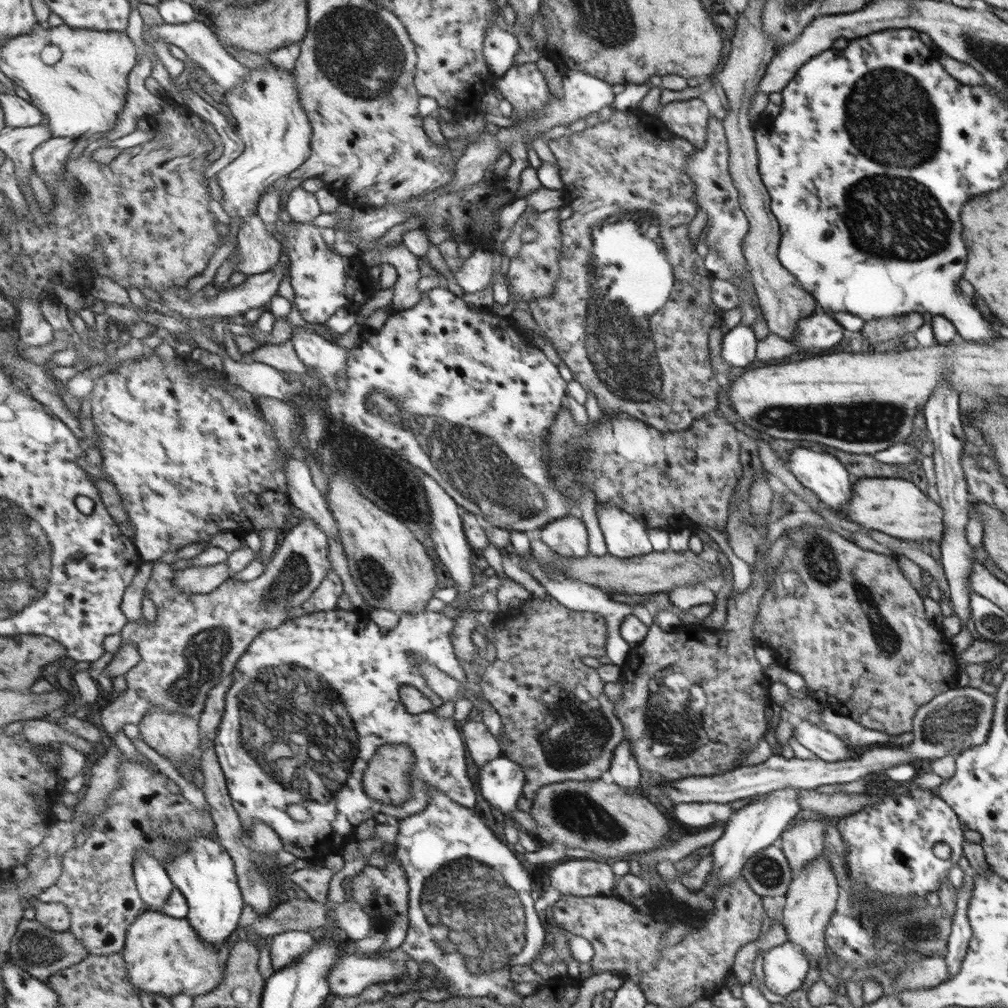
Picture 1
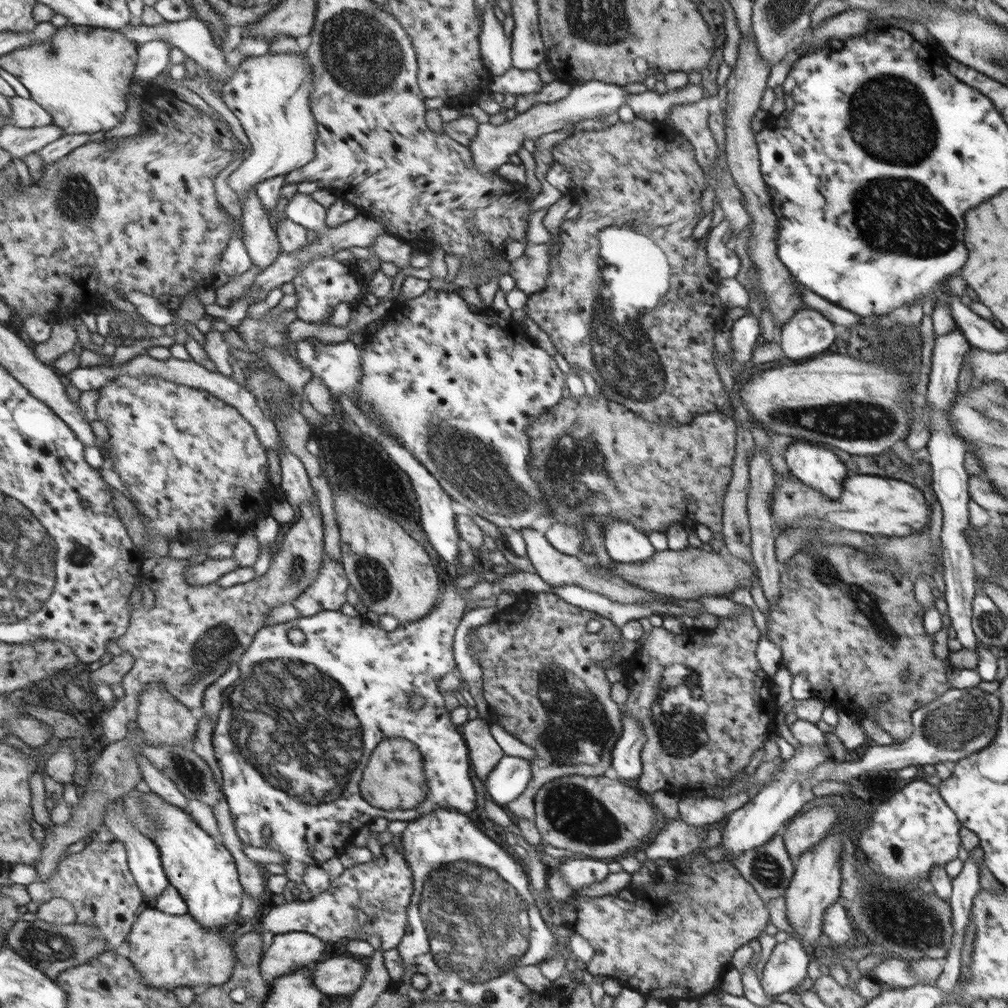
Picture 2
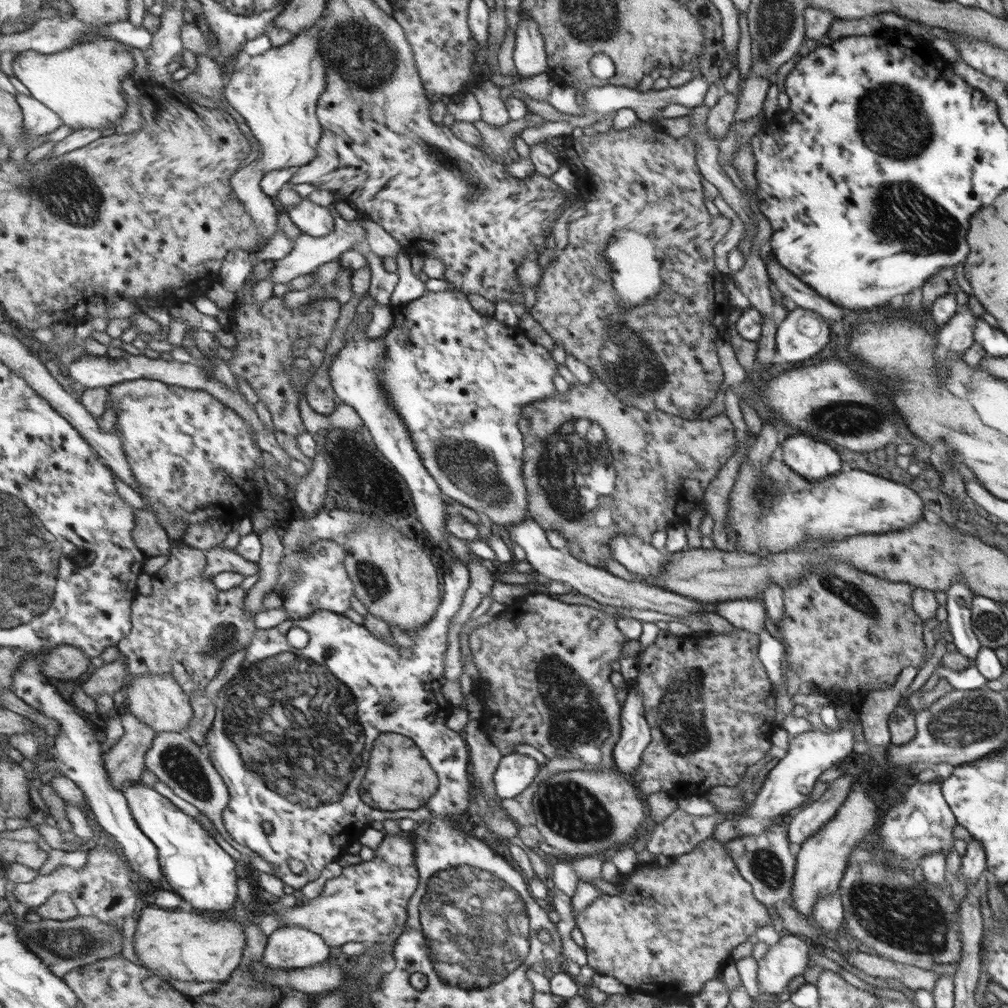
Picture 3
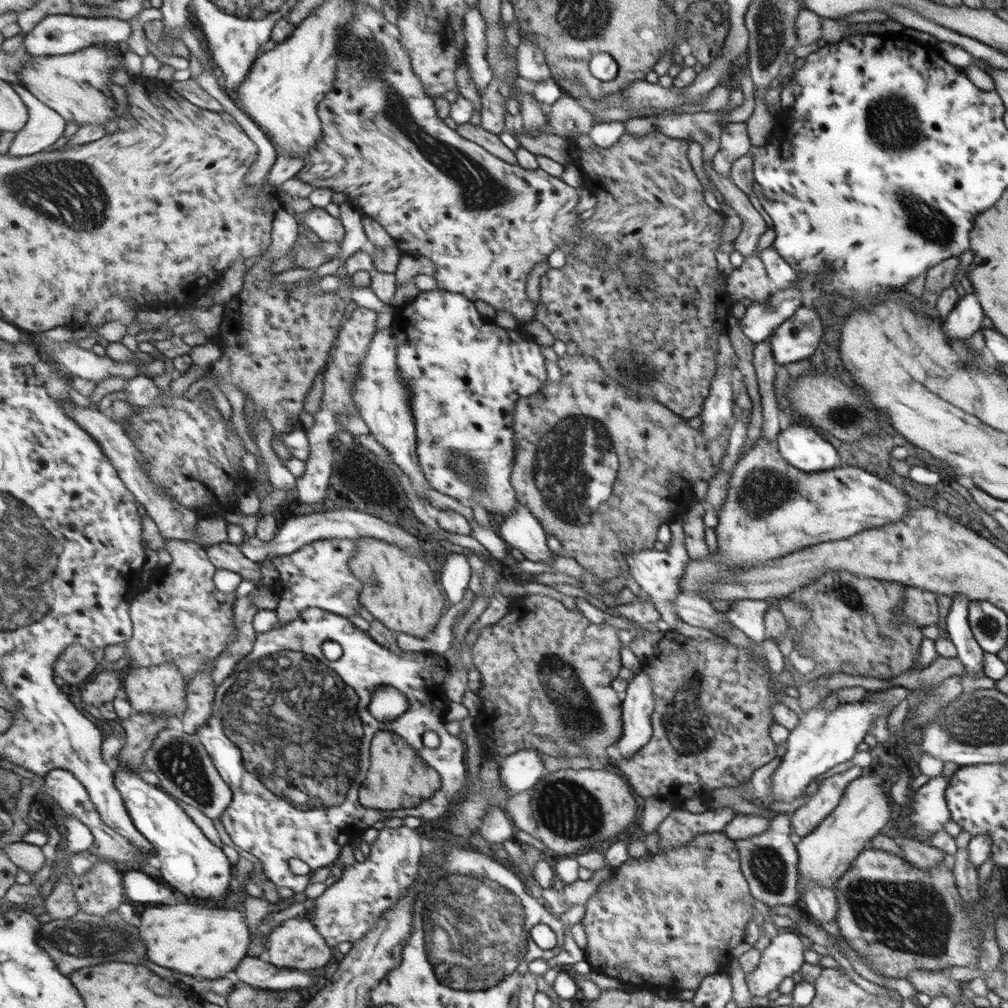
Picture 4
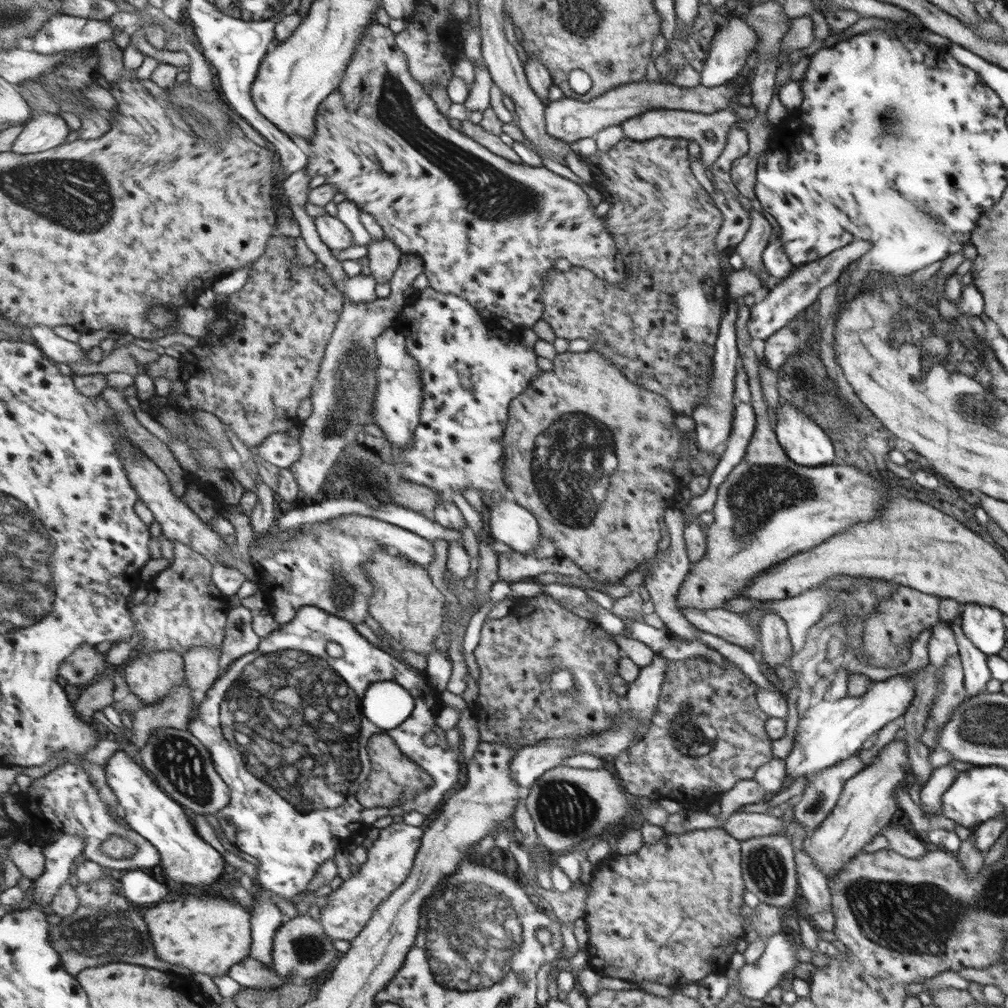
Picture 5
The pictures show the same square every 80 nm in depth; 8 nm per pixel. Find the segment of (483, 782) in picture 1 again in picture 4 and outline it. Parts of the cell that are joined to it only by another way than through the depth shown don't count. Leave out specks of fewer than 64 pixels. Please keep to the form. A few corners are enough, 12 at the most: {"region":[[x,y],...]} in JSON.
{"region":[[538,751],[503,758],[498,774],[512,796],[532,790],[544,769]]}

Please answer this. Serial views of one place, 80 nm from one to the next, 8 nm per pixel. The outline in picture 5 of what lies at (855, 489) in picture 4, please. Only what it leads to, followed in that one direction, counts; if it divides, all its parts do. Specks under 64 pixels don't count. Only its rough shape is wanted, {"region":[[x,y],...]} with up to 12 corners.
{"region":[[739,303],[756,426],[718,487],[676,601],[722,608],[760,572],[877,519],[886,488],[800,466],[769,418]]}

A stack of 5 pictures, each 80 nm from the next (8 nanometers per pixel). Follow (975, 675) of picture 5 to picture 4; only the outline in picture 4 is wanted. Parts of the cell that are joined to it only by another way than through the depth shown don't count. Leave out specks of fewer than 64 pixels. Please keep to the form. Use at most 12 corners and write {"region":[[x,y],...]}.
{"region":[[955,594],[946,630],[965,674],[982,675],[984,653],[968,624],[971,601]]}

